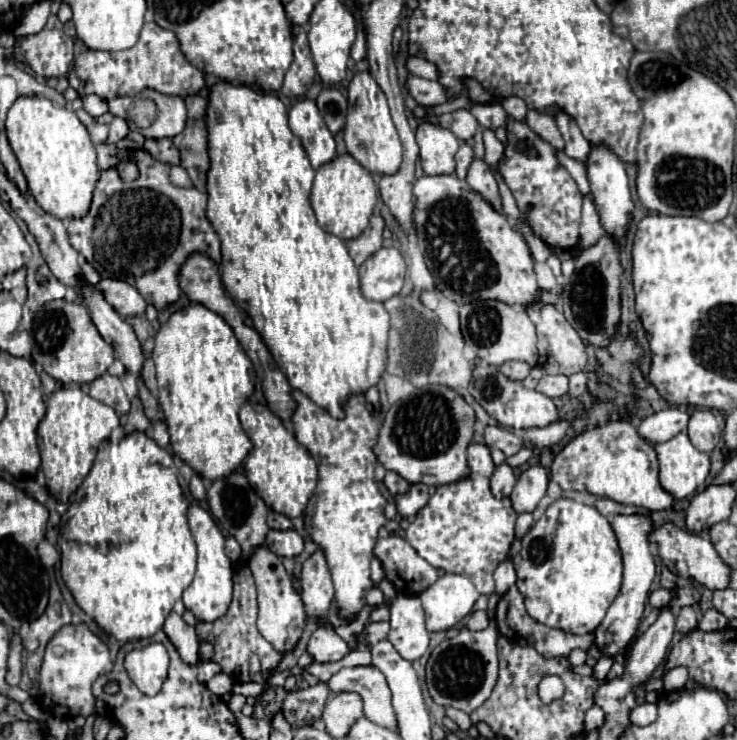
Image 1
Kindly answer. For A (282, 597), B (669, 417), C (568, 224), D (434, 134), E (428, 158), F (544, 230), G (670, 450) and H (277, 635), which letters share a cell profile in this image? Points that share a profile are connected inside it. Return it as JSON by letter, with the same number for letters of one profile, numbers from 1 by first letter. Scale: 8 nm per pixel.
{"A":1,"B":2,"C":3,"D":4,"E":4,"F":3,"G":5,"H":1}

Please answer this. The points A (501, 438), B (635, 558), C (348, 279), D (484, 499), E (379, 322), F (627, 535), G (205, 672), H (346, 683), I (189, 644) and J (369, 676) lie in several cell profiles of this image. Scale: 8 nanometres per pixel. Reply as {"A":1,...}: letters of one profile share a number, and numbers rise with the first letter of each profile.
{"A":1,"B":2,"C":3,"D":4,"E":3,"F":2,"G":5,"H":6,"I":7,"J":6}

